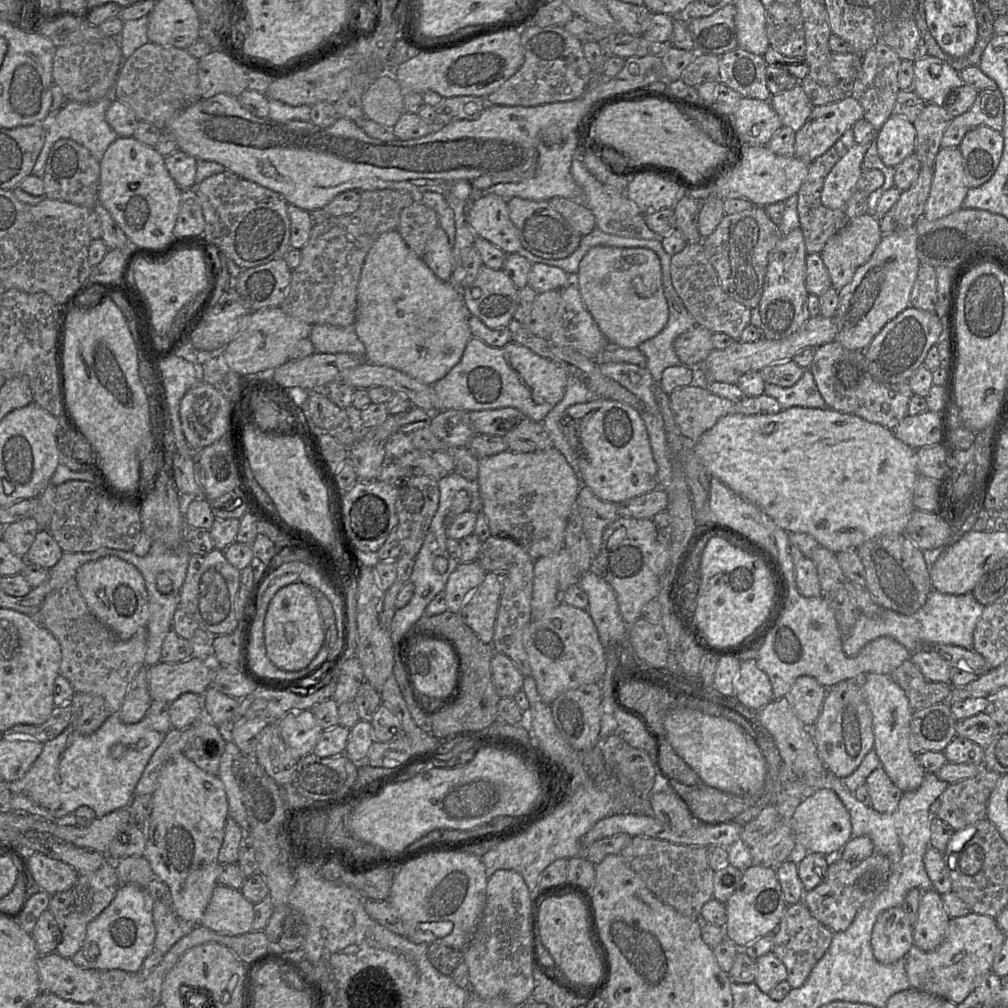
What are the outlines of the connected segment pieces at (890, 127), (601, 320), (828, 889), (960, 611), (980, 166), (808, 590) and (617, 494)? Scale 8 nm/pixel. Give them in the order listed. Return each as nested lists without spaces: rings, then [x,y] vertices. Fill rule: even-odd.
[[[892,114],[876,132],[878,155],[885,165],[895,168],[915,152],[915,140],[913,122]]]
[[[594,246],[582,258],[573,277],[584,306],[609,344],[638,346],[660,333],[668,320],[659,257],[648,248]]]
[[[873,852],[858,865],[852,865],[840,856],[831,858],[825,880],[813,890],[805,892],[802,902],[811,915],[834,933],[843,932],[851,925],[859,910],[882,893],[890,876],[889,859]]]
[[[932,589],[926,603],[911,615],[903,615],[890,609],[883,609],[875,617],[860,613],[852,634],[849,637],[843,637],[842,647],[848,657],[854,657],[869,642],[888,636],[901,643],[911,653],[922,651],[931,644],[954,645],[973,650],[974,630],[984,607],[971,592],[953,595]]]
[[[977,126],[963,137],[959,149],[968,188],[976,188],[994,174],[1004,148],[1002,132],[988,126]]]
[[[790,543],[790,553],[795,566],[795,579],[798,591],[805,597],[823,595],[815,563],[797,546]]]
[[[596,398],[586,403],[575,404],[564,411],[561,418],[561,429],[565,439],[571,447],[572,452],[575,455],[575,458],[577,459],[577,464],[579,467],[579,479],[582,485],[589,487],[591,491],[601,500],[619,504],[631,498],[646,494],[659,487],[657,464],[655,463],[652,454],[647,429],[640,413],[634,408],[615,400],[608,400],[603,398]]]

